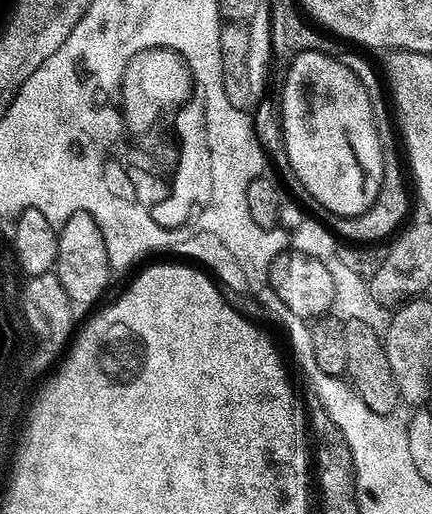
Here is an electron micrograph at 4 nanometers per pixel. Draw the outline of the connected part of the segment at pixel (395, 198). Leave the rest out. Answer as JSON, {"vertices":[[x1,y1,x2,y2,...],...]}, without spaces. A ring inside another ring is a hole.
{"vertices":[[268,101,257,102,250,115,252,126,256,128,256,136,262,145,267,162,271,166,272,163,276,166,276,171,280,174,280,177,278,176,279,182,284,187,285,185,288,186,289,193,296,198,292,198,295,206,299,207,310,218,314,218,327,226,336,236,352,245,379,244,381,241,395,236,405,226,406,220,409,218,407,215,410,187,406,182,406,171,402,166,402,155,398,150,398,135,394,130,393,116,390,114,390,111,372,112,374,113,374,129,378,133,378,141,382,149,382,169,384,170,384,176,382,177,382,185,378,189,378,197,370,205,370,209,366,209,357,215,335,215,334,213,330,213,322,204,314,201,314,197,310,197,310,193,306,193,302,181,298,181,298,177,288,163,288,154,284,152,284,131,276,131,276,126,279,123,268,123],[400,163,402,168,400,168],[404,179,406,184,404,184]]}

